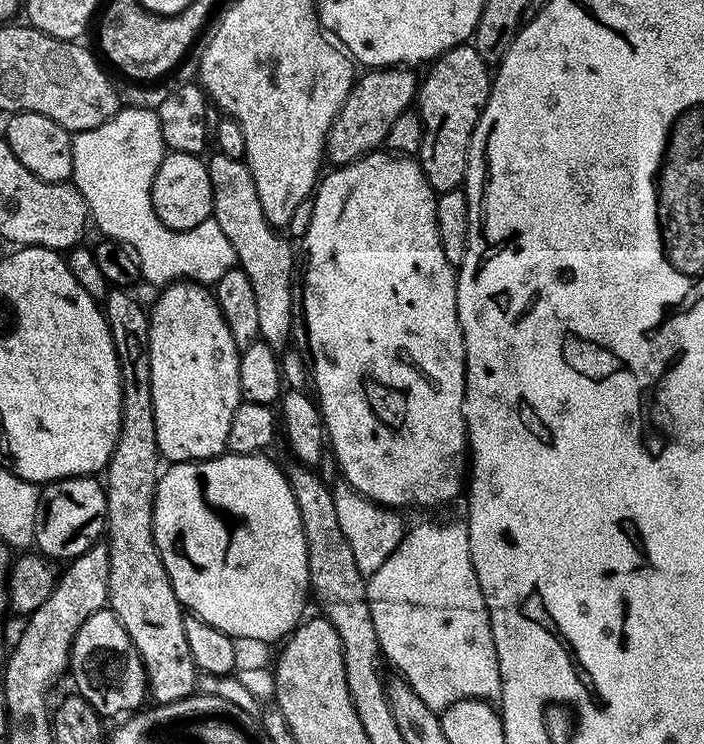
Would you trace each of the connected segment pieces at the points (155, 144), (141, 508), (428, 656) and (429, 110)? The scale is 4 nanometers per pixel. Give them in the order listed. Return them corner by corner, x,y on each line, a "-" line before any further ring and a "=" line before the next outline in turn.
121,107
102,126
72,136
72,180
88,203
91,219
109,240
127,246
140,265
143,283
167,286
195,282
214,286
226,270
237,267
234,246
213,219
189,232
174,232
158,218
152,205
152,183
166,149
160,119
148,108
=
112,290
109,291
107,298
102,302
102,311
104,320
108,323
110,330
110,338
114,342
114,354
118,358
118,370
120,371
120,385
122,386
122,418
120,419
120,433
118,434
118,442
114,446
114,454
110,458
106,469
106,491
108,494
108,518
106,521
106,543
108,545
108,553
110,554
110,586
108,587
107,607
122,622
122,626
126,630
126,634
130,634
130,638
134,642
134,646
138,650
138,654
144,663
144,672
148,675
148,690
151,699
156,704
169,704
170,702
178,702
182,698
193,695
198,688
198,669
194,658
190,654
190,645
186,642
186,626
184,618
185,609
182,607
180,599
174,594
174,586
170,582
170,574
166,574
166,566
160,557
160,551
156,545
154,538
154,530
152,529
152,519
154,518
154,502
156,501
156,484
160,481
162,467
162,457
158,450
158,438
154,430
154,394
152,393
152,379
150,378
150,330
148,329
148,317
150,315
147,307
143,308
134,297
128,296
127,291
=
467,523
460,524
416,524
407,529
398,542
398,550
382,562
379,570
374,570
372,576
367,577
368,605
370,606
370,618
374,618
374,630
378,634
381,653
389,665
397,668
399,675
430,706
437,714
444,711
454,702
463,700
487,700
495,701
500,695
500,667
498,666
498,654
494,650
494,634
490,630
490,618
486,610
486,602
482,594
482,586
478,586
478,574
474,574
474,562
470,558
470,538
468,537
=
472,42
459,44
442,53
438,59
431,61
428,70
419,81
414,101
424,124
418,163
433,192
454,192
468,177
470,142
488,101
493,73

